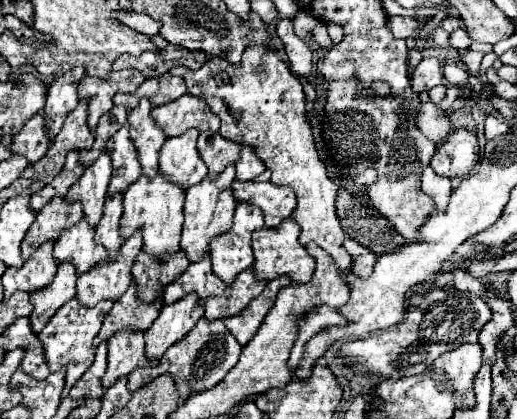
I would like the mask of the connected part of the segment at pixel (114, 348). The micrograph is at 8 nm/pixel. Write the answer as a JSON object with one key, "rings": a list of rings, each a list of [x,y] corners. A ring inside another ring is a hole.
{"rings":[[[126,327],[114,333],[114,337],[110,337],[108,341],[110,341],[108,343],[108,369],[106,369],[106,375],[102,377],[104,389],[110,387],[110,383],[114,383],[118,375],[128,375],[134,367],[156,363],[146,357],[144,333],[138,329]]]}

